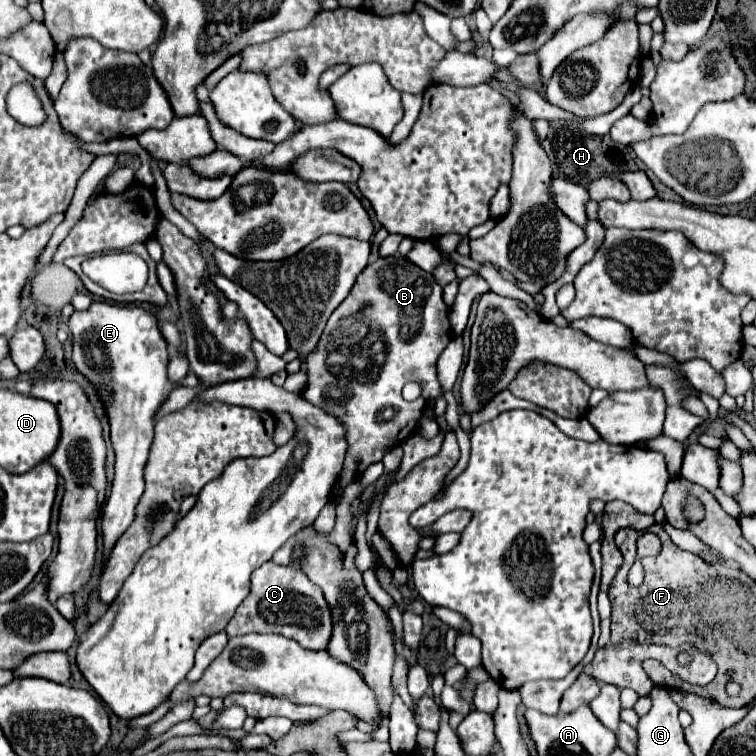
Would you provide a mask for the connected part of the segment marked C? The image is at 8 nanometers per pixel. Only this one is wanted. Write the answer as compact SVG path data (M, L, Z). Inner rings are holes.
M268 561L252 573L252 589L238 605L226 633L228 637L246 633L280 633L288 639L296 639L304 649L326 651L328 641L332 639L332 613L322 589L314 585L298 565L280 567Z

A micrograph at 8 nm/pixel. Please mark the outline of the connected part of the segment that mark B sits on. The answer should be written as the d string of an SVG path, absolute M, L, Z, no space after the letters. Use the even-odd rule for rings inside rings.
M380 257L368 263L356 279L352 293L336 307L330 315L326 329L320 337L316 353L308 355L308 385L304 397L322 407L324 411L342 417L346 425L348 453L346 467L340 475L338 485L352 483L370 463L382 461L388 447L400 445L414 431L428 399L440 395L436 379L436 359L450 341L448 307L442 301L442 287L434 281L432 273L422 271L406 257ZM408 381L422 383L422 397L408 403L402 399L402 387Z

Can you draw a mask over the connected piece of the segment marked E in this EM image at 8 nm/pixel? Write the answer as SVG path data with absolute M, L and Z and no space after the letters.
M94 301L86 311L74 311L68 327L74 337L72 361L76 369L92 381L106 405L110 419L110 439L116 451L112 491L102 511L104 565L112 553L112 545L116 545L120 535L128 529L128 525L132 525L136 505L144 493L142 471L154 437L154 413L176 385L196 387L200 385L200 379L194 373L188 373L178 383L168 381L166 341L160 335L156 317L140 307L122 307L106 301Z

